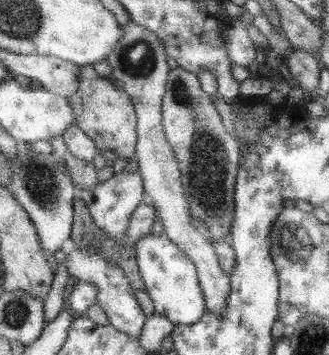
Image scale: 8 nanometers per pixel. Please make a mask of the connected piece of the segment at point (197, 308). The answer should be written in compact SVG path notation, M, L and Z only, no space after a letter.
M150 232L148 236L144 236L142 240L138 240L134 245L135 257L139 266L139 274L144 280L146 292L154 302L154 312L165 316L170 322L179 325L193 325L198 322L206 314L206 303L204 302L204 293L199 283L195 264L178 249L176 244L172 242L164 234L156 236Z

